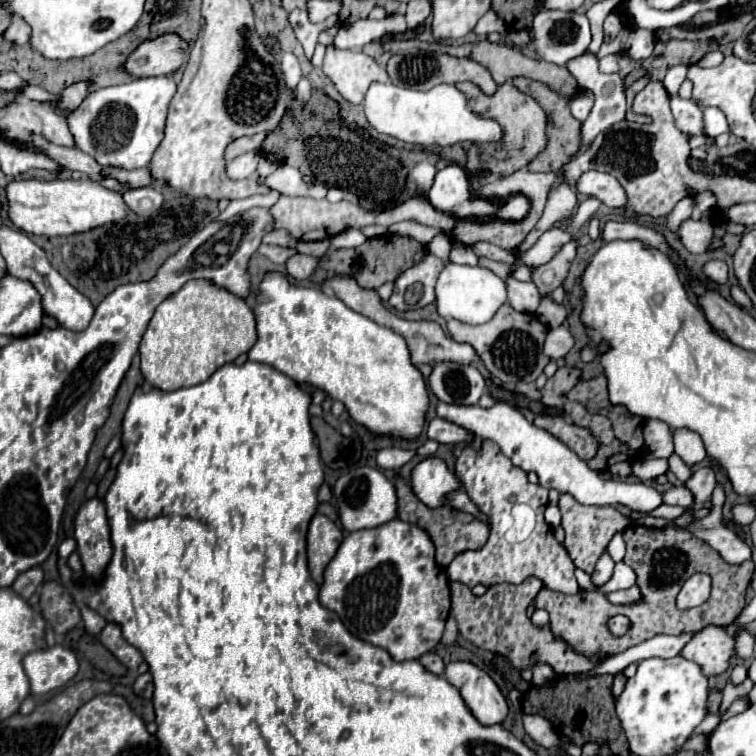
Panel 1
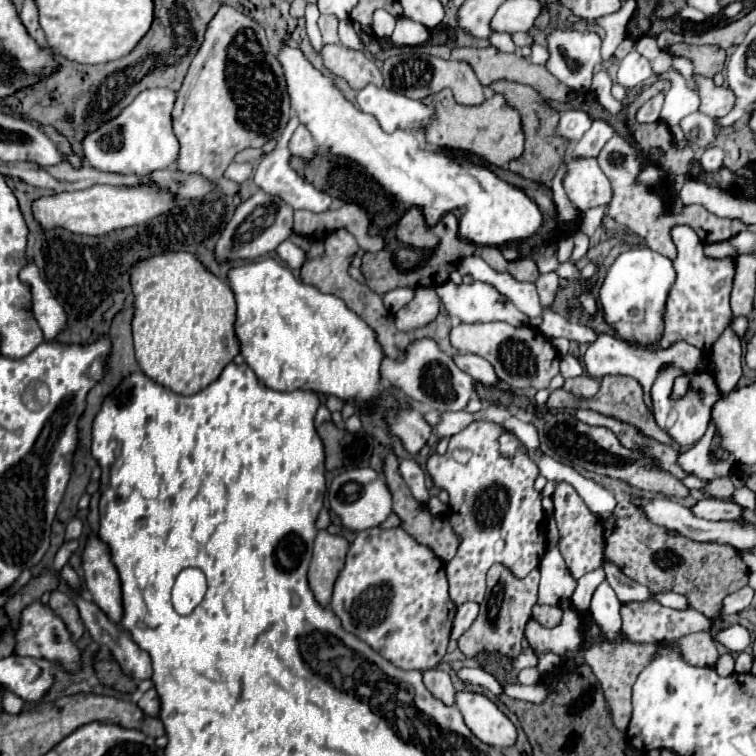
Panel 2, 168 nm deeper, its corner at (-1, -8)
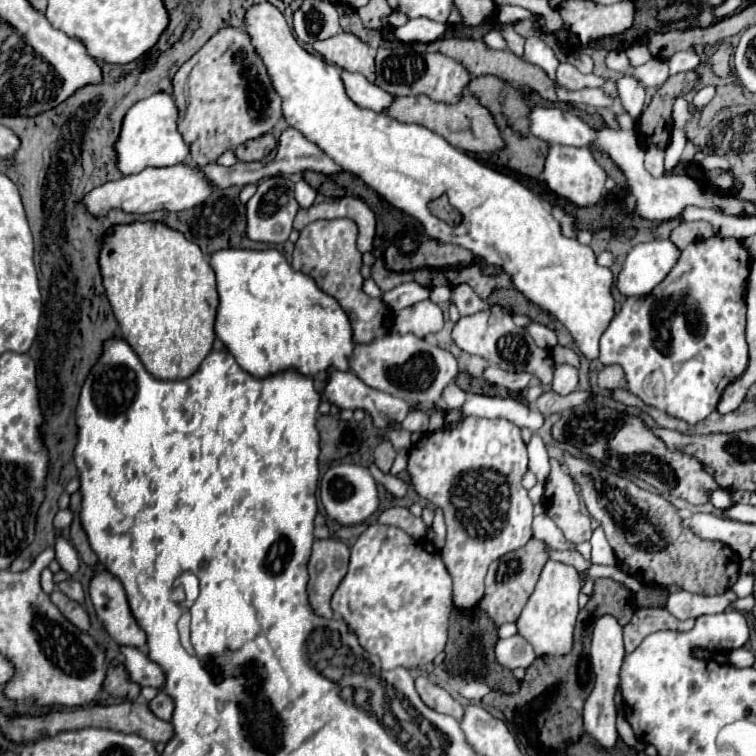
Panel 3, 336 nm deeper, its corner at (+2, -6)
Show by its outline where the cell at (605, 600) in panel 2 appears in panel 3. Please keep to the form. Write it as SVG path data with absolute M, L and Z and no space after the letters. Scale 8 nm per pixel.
M611 614L599 616L595 620L593 642L591 642L591 662L593 662L593 670L595 670L595 688L585 702L583 722L585 722L585 732L591 738L595 738L597 744L601 744L603 748L613 748L615 742L617 742L615 692L617 692L617 686L619 686L619 670L621 670L623 658L625 658L625 650L623 650L621 624Z

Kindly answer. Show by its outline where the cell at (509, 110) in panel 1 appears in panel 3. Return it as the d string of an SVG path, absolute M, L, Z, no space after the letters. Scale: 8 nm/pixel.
M471 92L463 94L463 100L459 104L443 104L443 102L433 102L429 96L407 96L407 98L395 98L395 104L387 110L389 116L393 116L399 122L405 124L421 124L435 134L443 136L451 146L473 152L473 154L489 154L495 150L505 148L505 142L499 134L499 128L495 124L495 116L479 104L479 98L473 96Z

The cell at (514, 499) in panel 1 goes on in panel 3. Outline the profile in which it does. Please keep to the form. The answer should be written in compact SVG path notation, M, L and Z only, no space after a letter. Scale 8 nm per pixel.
M467 416L455 430L443 428L435 434L425 434L425 438L411 450L407 470L415 492L443 508L447 540L441 550L441 558L453 578L453 604L457 608L475 608L483 598L483 576L489 564L507 552L523 548L533 538L533 502L521 484L523 474L527 472L527 450L521 430L505 418L491 420Z

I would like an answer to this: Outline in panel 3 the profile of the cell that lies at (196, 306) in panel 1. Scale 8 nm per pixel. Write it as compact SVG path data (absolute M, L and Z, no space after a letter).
M159 222L115 226L115 228L111 228L111 232L107 232L107 240L103 242L99 264L103 268L103 284L107 288L107 298L111 300L115 318L119 320L121 334L127 340L127 344L135 350L135 354L141 358L141 362L147 368L147 372L151 372L159 380L187 380L189 376L193 376L199 370L201 362L207 358L207 354L213 350L213 342L215 342L215 318L217 318L217 308L219 308L219 292L217 292L215 272L209 266L209 262L203 256L203 252L199 250L199 246L191 244L189 240L185 240L185 236L181 232L175 232L175 230L171 230L171 228L167 228L165 224L159 224Z

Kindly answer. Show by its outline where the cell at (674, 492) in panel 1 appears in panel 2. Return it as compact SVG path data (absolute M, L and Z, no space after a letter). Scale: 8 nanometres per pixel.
M700 500L692 512L706 520L738 520L742 518L742 506L730 500Z

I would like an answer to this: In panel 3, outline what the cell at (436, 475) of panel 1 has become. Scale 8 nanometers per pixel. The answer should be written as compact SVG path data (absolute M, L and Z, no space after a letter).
M435 508L435 520L433 520L433 526L431 526L437 534L437 542L435 546L441 548L443 542L445 542L445 522L443 522L443 510L441 508Z

